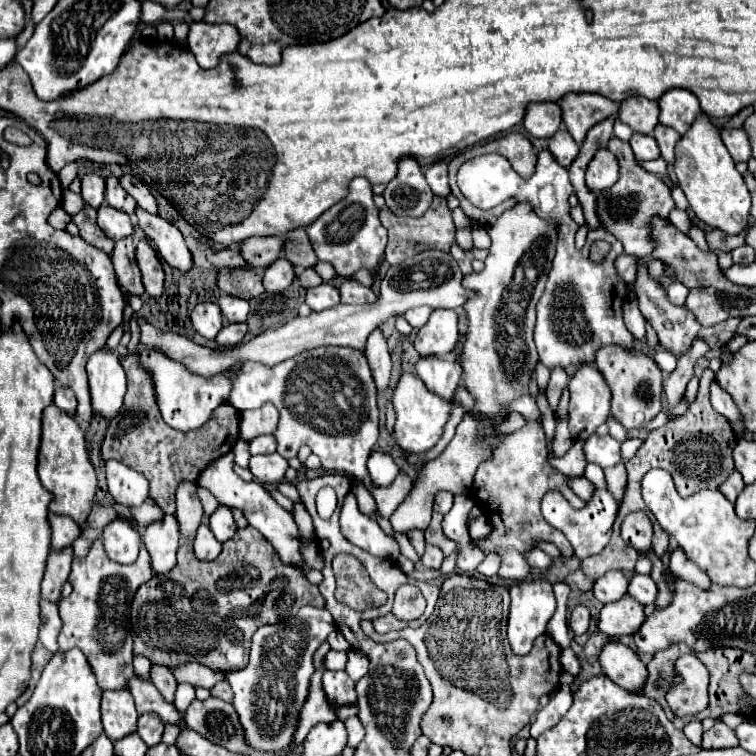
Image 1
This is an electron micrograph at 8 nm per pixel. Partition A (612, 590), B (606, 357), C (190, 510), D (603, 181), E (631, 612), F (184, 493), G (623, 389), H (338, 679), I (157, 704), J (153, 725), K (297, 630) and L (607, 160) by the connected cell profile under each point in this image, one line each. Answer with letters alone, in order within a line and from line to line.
A
B G
C F
D L
E
H
I
J
K

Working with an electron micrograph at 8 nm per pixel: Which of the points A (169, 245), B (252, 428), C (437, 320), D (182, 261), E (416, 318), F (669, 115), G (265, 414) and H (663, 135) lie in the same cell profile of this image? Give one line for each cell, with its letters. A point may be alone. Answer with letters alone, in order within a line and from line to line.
A D
B G
C
E
F
H

